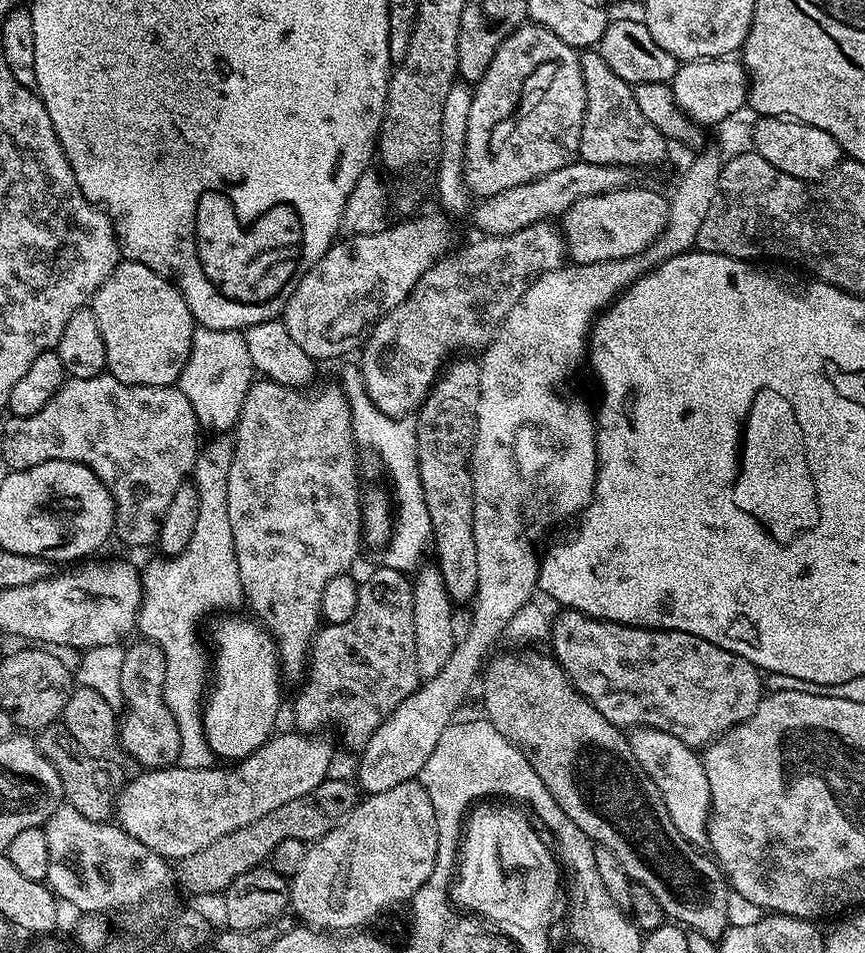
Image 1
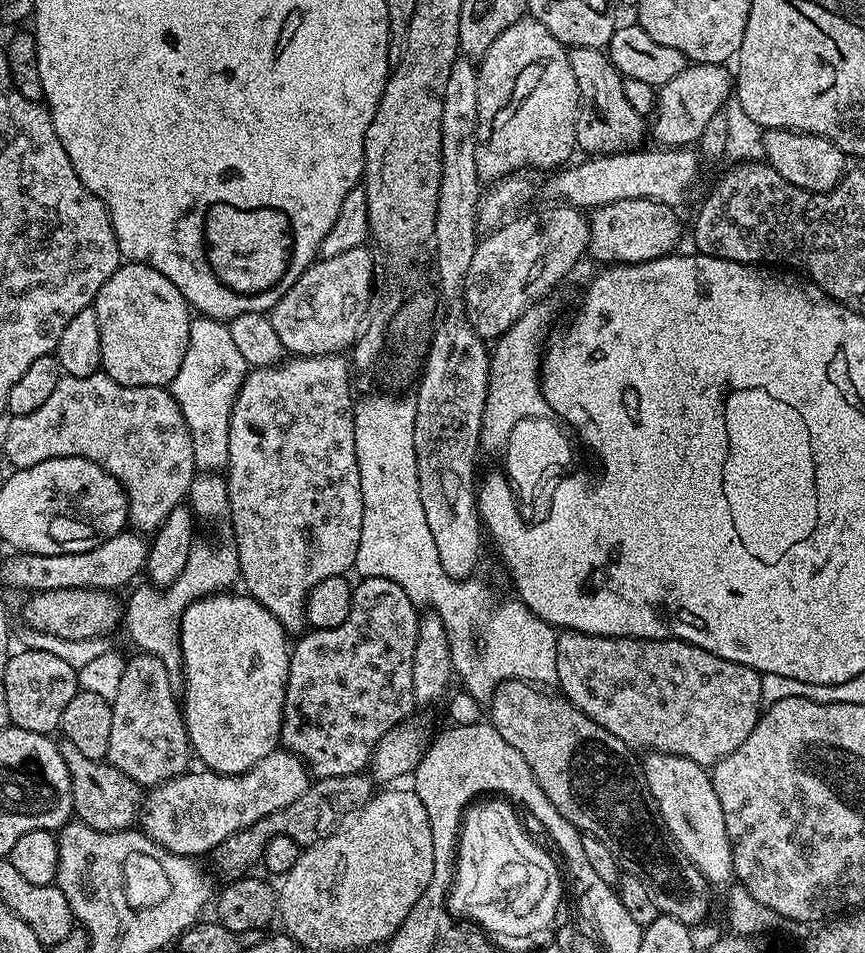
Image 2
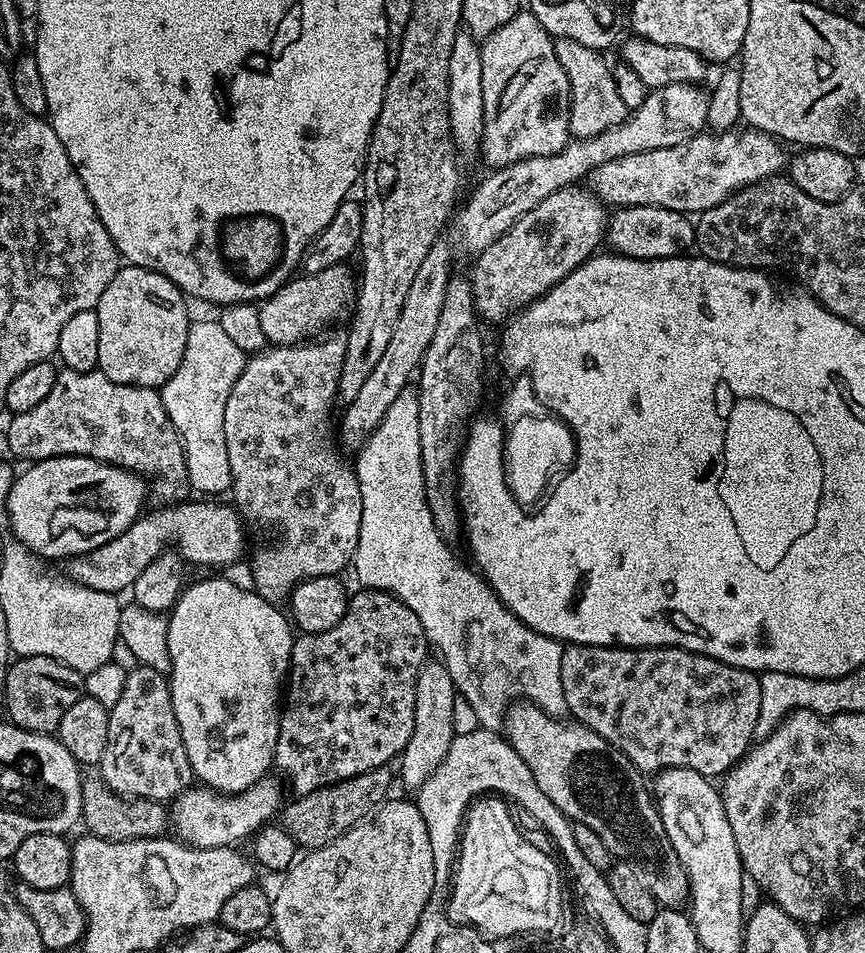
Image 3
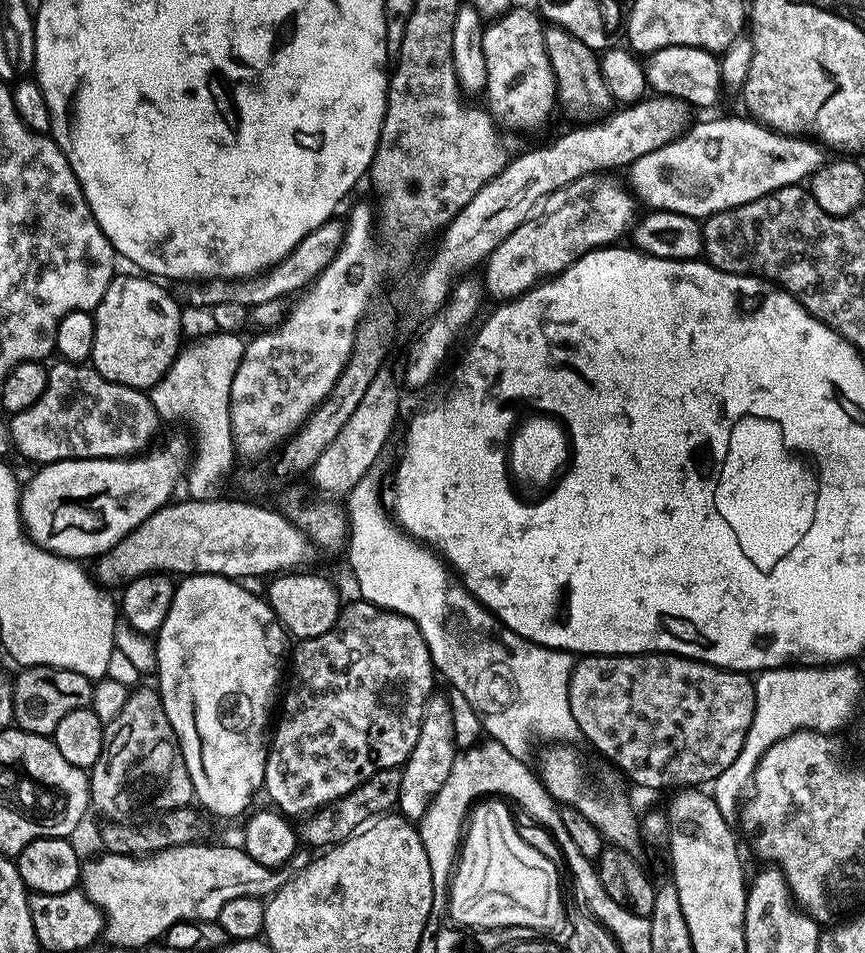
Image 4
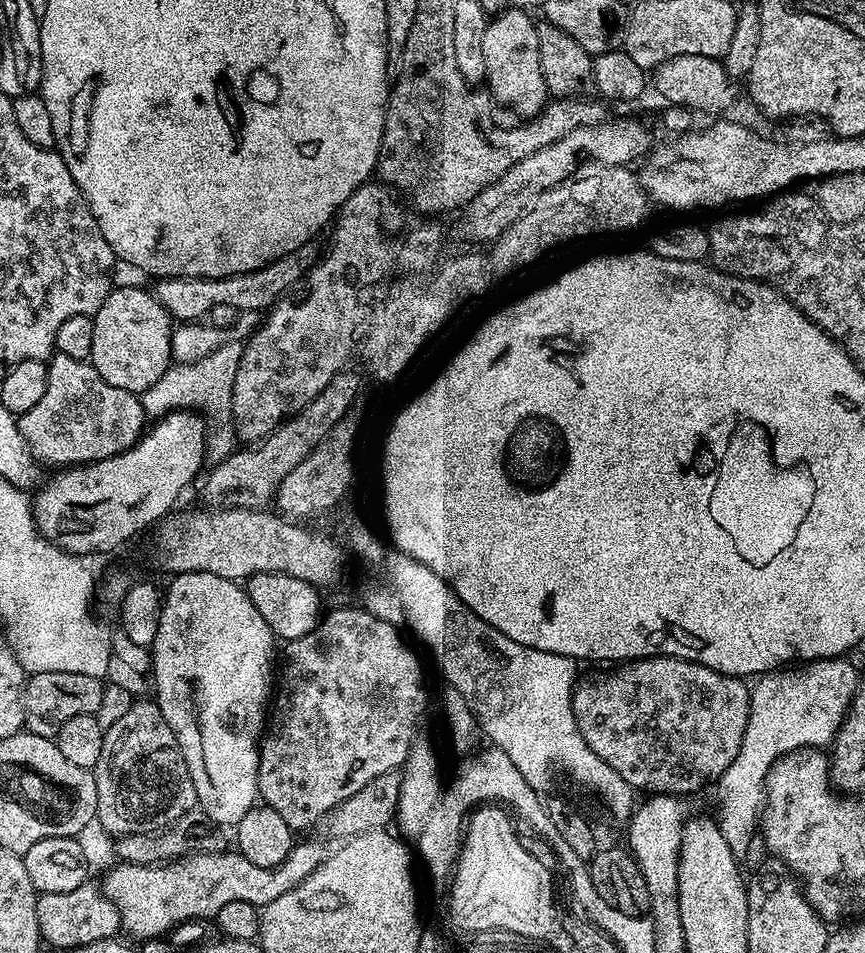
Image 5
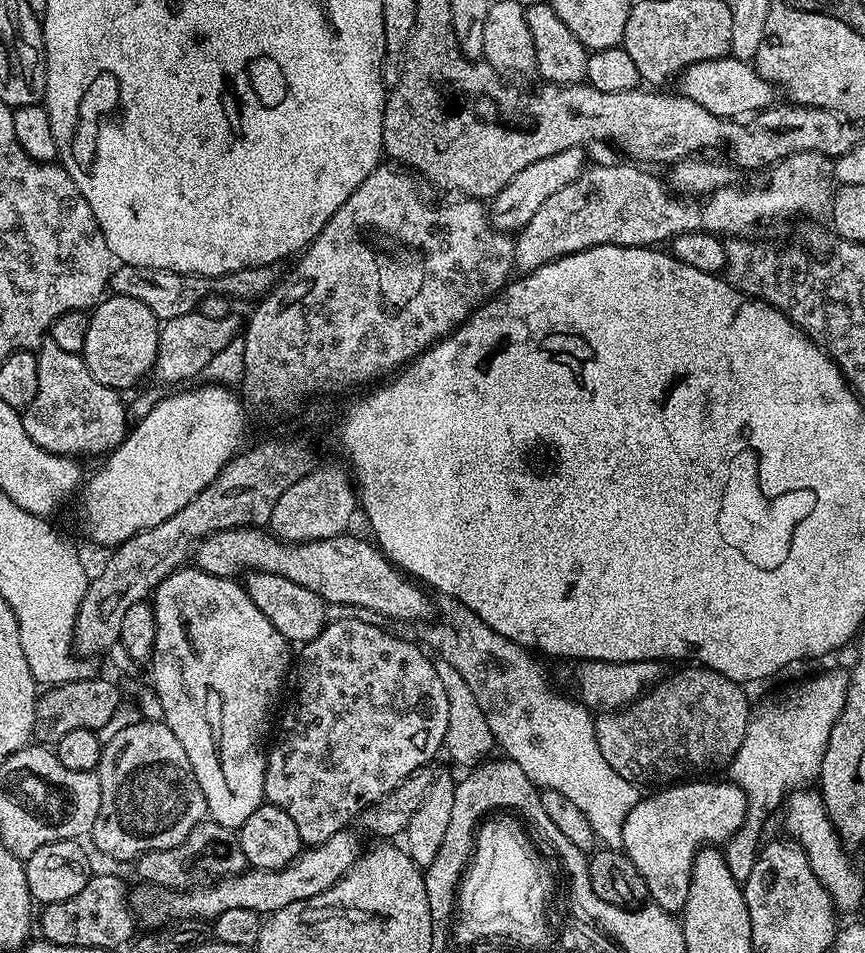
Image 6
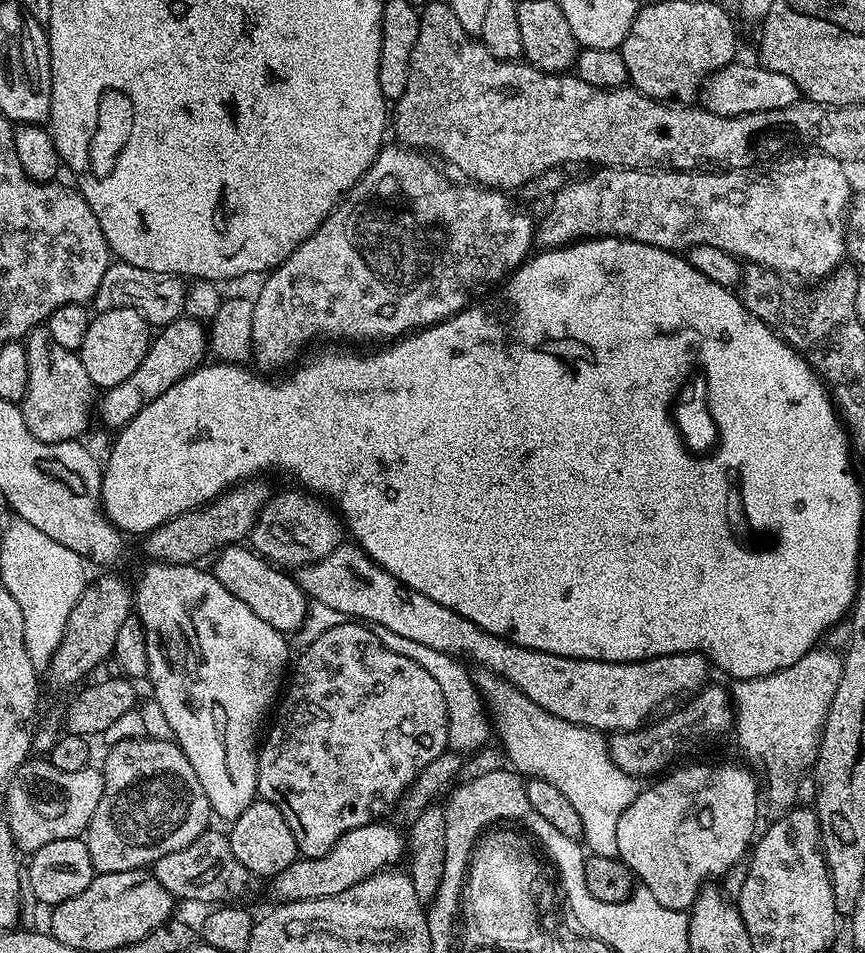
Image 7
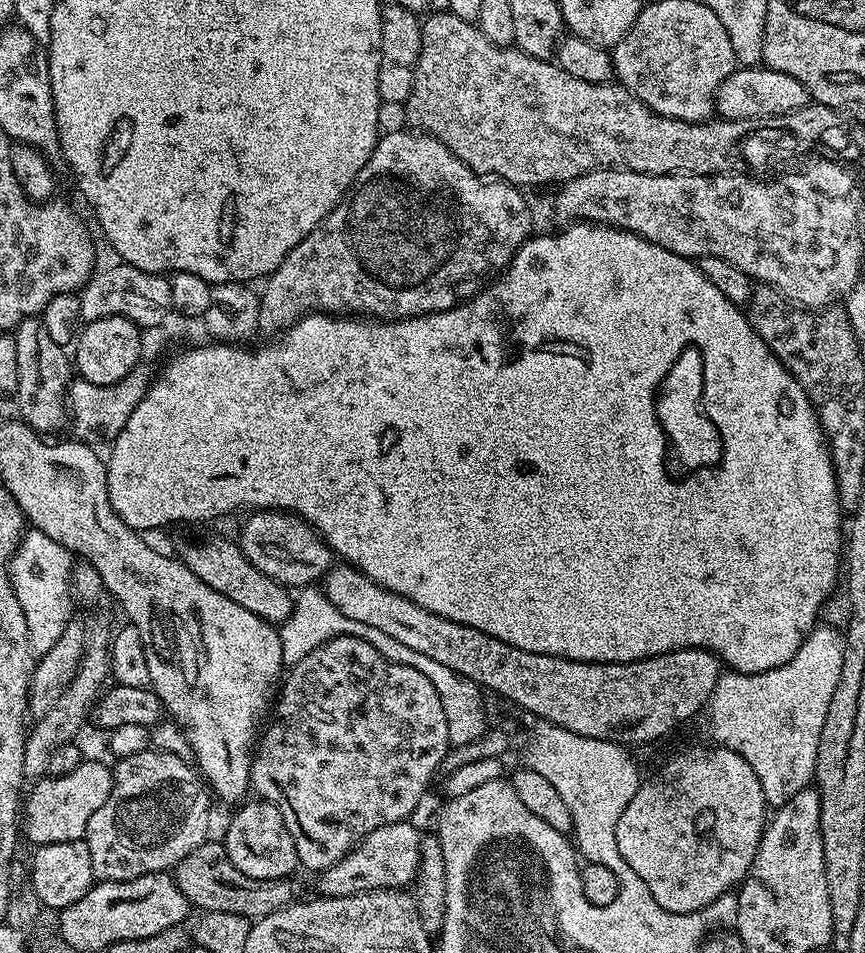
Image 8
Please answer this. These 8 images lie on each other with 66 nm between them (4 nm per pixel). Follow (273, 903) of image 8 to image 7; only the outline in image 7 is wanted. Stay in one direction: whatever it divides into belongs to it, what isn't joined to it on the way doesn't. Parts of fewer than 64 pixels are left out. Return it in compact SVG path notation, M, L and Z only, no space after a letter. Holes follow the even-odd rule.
M215 830L204 832L194 838L190 846L174 850L174 854L158 858L151 865L150 871L177 901L197 900L207 906L228 906L243 901L240 899L251 894L254 883L252 873L246 870L246 866L242 866L242 862L238 862L238 858L234 858L234 850L230 850L227 835Z

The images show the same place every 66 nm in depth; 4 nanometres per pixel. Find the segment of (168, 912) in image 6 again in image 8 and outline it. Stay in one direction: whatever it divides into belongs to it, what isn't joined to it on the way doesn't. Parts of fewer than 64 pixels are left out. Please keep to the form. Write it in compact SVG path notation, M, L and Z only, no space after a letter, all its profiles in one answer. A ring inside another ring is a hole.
M408 820L378 826L378 830L366 834L343 858L315 877L316 888L320 891L317 893L321 897L353 896L378 888L407 889L416 878L421 839L422 832Z

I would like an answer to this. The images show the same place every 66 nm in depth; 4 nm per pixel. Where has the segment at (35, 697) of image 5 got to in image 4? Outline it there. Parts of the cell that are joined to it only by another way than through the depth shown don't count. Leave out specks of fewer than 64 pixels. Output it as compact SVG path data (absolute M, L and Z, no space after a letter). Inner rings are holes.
M50 666L20 668L16 681L11 681L12 718L15 727L23 732L51 737L53 730L70 714L70 710L87 708L92 703L93 681L74 670L62 670Z

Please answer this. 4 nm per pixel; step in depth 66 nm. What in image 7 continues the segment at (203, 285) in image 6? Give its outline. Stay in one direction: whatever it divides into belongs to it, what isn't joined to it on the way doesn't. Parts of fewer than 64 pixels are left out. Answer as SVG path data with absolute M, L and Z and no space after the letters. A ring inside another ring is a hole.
M113 261L109 263L95 291L92 306L99 313L110 309L134 309L148 321L149 325L161 328L181 317L185 302L185 281L173 274L166 275L158 271L142 270L129 263Z

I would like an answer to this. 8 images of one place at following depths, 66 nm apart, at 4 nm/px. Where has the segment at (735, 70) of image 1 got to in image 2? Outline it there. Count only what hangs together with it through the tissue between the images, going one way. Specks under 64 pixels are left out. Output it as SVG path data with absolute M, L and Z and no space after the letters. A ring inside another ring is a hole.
M689 63L670 82L659 85L654 115L650 120L650 136L660 146L692 146L702 138L706 122L725 107L734 92L734 76L723 64Z

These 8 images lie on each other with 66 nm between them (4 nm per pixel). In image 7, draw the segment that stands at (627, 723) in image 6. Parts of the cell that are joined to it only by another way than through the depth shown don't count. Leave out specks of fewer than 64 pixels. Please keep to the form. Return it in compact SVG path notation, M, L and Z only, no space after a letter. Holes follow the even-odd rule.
M711 684L676 706L681 708L673 707L669 716L661 715L655 722L649 722L634 732L615 733L607 743L608 752L618 770L633 778L656 778L667 773L677 763L675 760L679 756L688 756L695 748L712 744L715 740L722 739L727 732L729 735L734 728L734 701L727 687L719 688L718 685Z

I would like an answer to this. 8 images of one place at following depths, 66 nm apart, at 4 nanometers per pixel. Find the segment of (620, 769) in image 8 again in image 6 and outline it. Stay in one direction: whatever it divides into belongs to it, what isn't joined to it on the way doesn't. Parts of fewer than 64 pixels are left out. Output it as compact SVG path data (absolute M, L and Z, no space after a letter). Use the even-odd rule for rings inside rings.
M445 599L444 621L436 624L428 632L428 640L436 647L436 656L450 662L458 674L462 674L466 686L474 690L474 698L478 706L482 706L482 714L486 714L486 726L490 726L492 739L501 748L503 755L512 763L522 766L522 774L530 778L537 789L558 790L565 798L570 798L578 810L590 821L597 841L603 847L619 849L622 845L622 826L626 822L626 814L642 799L642 792L631 780L622 778L606 758L602 758L602 750L598 750L594 716L589 709L575 699L567 700L564 696L555 696L548 689L548 680L540 669L540 664L529 649L502 638L482 618L478 618L466 606L457 600Z

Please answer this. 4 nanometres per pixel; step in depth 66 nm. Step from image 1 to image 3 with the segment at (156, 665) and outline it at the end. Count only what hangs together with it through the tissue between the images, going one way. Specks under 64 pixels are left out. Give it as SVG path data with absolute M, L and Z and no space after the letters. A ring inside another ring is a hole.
M137 666L124 677L124 689L111 705L108 713L110 734L106 750L98 765L99 779L104 781L110 791L118 796L133 800L150 800L153 802L171 802L187 788L193 787L194 777L186 746L182 742L182 730L178 718L174 718L172 695L168 689L168 677L156 668Z

